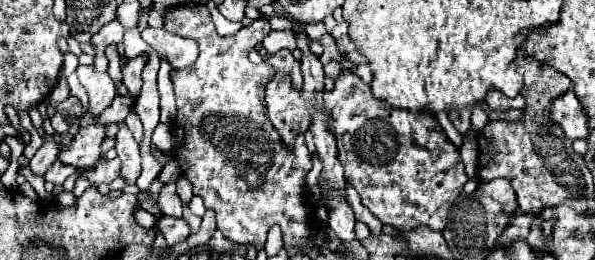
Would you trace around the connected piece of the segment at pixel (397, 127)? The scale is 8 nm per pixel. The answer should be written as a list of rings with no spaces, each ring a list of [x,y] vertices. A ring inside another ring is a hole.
[[[341,73],[335,87],[317,97],[317,107],[325,107],[333,113],[333,133],[337,133],[337,149],[345,167],[345,179],[357,189],[361,203],[381,223],[399,231],[415,231],[421,225],[433,231],[445,229],[447,213],[469,177],[459,149],[447,139],[433,115],[417,117],[417,113],[405,113],[405,109],[389,109],[385,101],[377,101],[377,97],[373,97],[367,83],[351,73]]]

